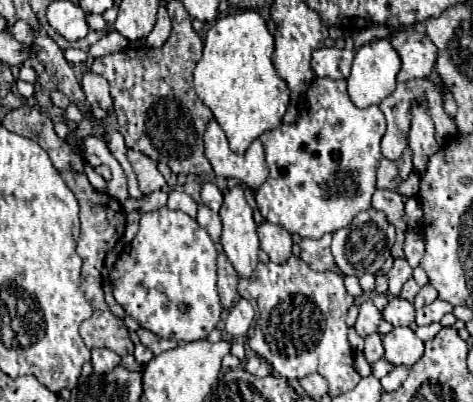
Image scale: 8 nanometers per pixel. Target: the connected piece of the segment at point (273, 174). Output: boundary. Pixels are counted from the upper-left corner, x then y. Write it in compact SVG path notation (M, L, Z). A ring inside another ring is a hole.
M316 77L306 91L304 107L292 125L280 125L264 131L258 139L264 143L268 179L256 193L256 203L262 217L274 225L284 227L288 233L296 233L302 239L320 239L326 233L334 233L346 227L358 211L370 207L370 197L376 189L376 165L380 161L380 139L386 131L384 113L378 105L366 109L356 107L346 91L346 79Z

